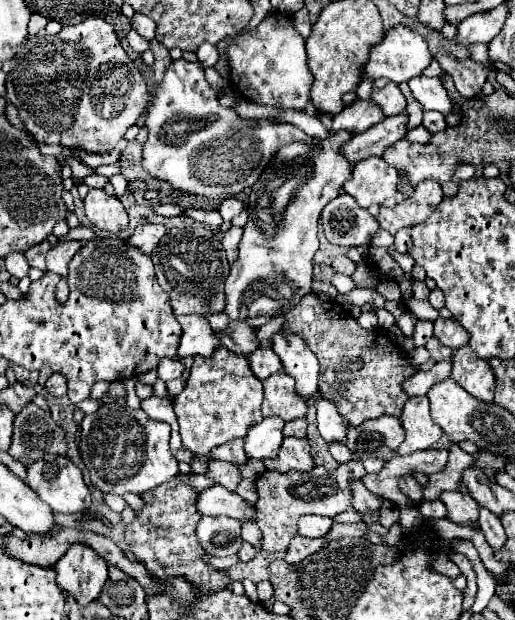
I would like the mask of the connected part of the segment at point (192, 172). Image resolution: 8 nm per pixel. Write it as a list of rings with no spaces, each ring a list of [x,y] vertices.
[[[184,59],[172,61],[166,69],[162,83],[152,93],[144,125],[148,129],[148,139],[142,147],[144,171],[160,181],[170,183],[174,191],[210,199],[238,197],[244,189],[252,187],[258,181],[260,173],[276,157],[278,149],[284,145],[300,141],[308,147],[316,147],[316,143],[302,129],[290,123],[276,123],[272,119],[242,119],[234,109],[222,107],[218,103],[218,91],[204,77],[204,67],[200,63],[188,63]]]

